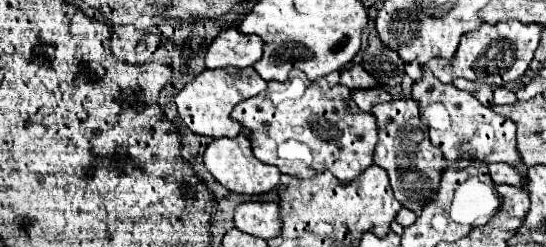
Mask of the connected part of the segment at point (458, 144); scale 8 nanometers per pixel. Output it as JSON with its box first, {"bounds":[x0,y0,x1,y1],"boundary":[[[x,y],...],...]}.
{"bounds":[412,69,528,189],"boundary":[[[428,69],[422,71],[420,81],[414,81],[412,99],[420,105],[420,121],[426,123],[432,145],[442,151],[446,161],[472,159],[488,165],[500,161],[508,163],[526,179],[524,189],[528,189],[528,167],[520,163],[520,151],[516,151],[516,125],[508,117],[484,107],[470,93],[460,91],[454,85],[440,83]]]}

